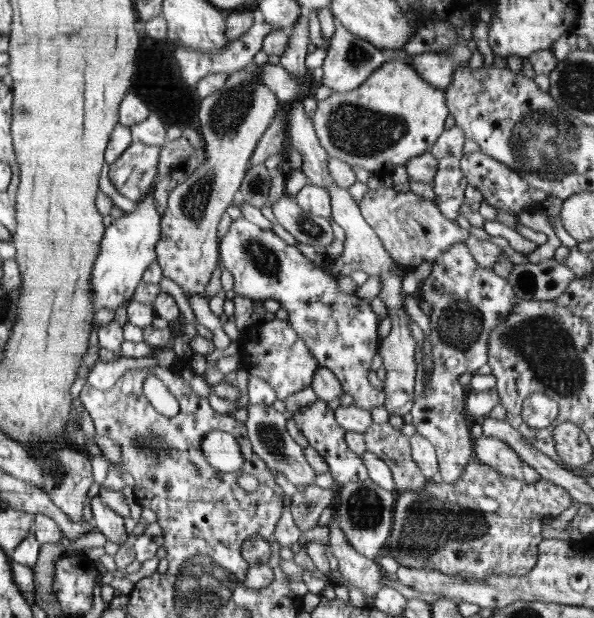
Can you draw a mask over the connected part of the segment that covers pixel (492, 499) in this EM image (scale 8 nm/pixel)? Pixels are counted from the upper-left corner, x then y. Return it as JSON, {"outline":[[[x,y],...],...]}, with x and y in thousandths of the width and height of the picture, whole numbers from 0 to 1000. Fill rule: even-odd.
{"outline":[[[795,739],[781,757],[779,767],[768,782],[734,782],[721,778],[719,783],[707,793],[687,791],[684,794],[668,796],[665,809],[665,822],[662,824],[662,854],[658,856],[655,871],[648,882],[648,895],[663,901],[673,916],[687,917],[690,921],[714,921],[714,924],[751,927],[761,934],[781,934],[785,940],[810,942],[825,934],[825,930],[850,929],[855,934],[870,932],[882,934],[902,916],[906,908],[906,882],[914,874],[912,858],[919,851],[918,840],[941,835],[948,827],[953,827],[968,812],[955,791],[924,780],[911,773],[899,782],[865,775],[864,772],[852,772],[837,762],[832,762],[823,752],[815,752]]]}

